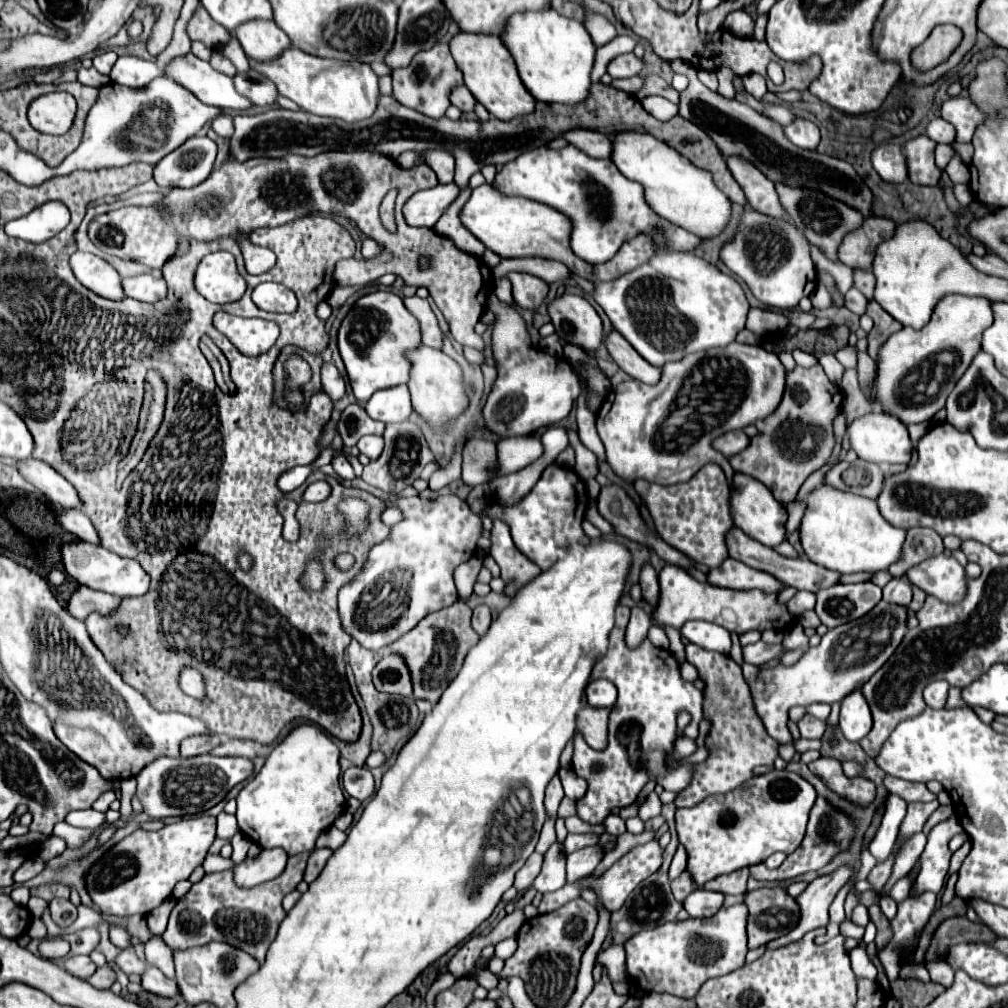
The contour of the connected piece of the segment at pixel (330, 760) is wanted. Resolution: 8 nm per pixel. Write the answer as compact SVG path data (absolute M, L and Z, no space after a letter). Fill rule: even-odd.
M315 725L293 729L267 757L261 771L237 795L241 831L259 847L281 847L289 857L313 851L317 837L343 813L345 797L339 785L339 749Z

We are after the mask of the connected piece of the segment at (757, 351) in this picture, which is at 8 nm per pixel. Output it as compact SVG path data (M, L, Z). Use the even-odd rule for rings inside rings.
M735 341L725 349L687 355L687 359L663 365L663 377L657 385L645 385L635 379L623 381L603 399L603 405L597 411L597 431L601 433L609 465L623 479L633 481L635 477L643 477L661 485L673 485L679 481L683 483L709 461L721 463L723 471L731 477L731 465L723 461L723 457L711 447L711 439L733 429L743 429L757 419L771 415L771 411L779 405L783 389L785 367L779 357L771 351L765 351L763 347Z

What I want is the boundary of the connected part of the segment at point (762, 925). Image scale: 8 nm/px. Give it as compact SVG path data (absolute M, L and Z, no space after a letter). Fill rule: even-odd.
M761 887L747 891L743 901L749 909L747 917L749 949L757 949L789 933L799 921L799 907L795 899L791 899L787 891L781 887L773 889Z

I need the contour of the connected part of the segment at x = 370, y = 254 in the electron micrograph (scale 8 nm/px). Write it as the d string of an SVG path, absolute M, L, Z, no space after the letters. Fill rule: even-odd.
M365 239L363 247L361 247L361 253L363 253L365 259L373 259L373 257L377 257L377 255L383 253L383 245L377 243L375 239Z

